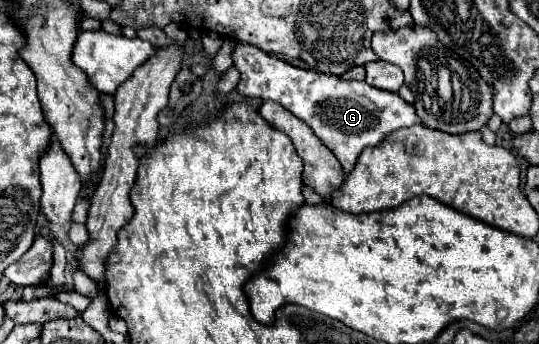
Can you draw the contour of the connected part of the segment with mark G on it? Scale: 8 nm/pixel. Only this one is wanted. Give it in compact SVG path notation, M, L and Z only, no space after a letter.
M240 40L232 50L232 62L240 72L240 82L236 86L240 96L274 100L296 118L304 120L312 132L338 156L346 174L354 168L356 158L364 148L380 144L384 136L398 128L420 122L414 106L406 104L394 92L372 88L366 82L348 82L332 74L292 66L264 52L262 48L254 48L252 44L244 44Z

